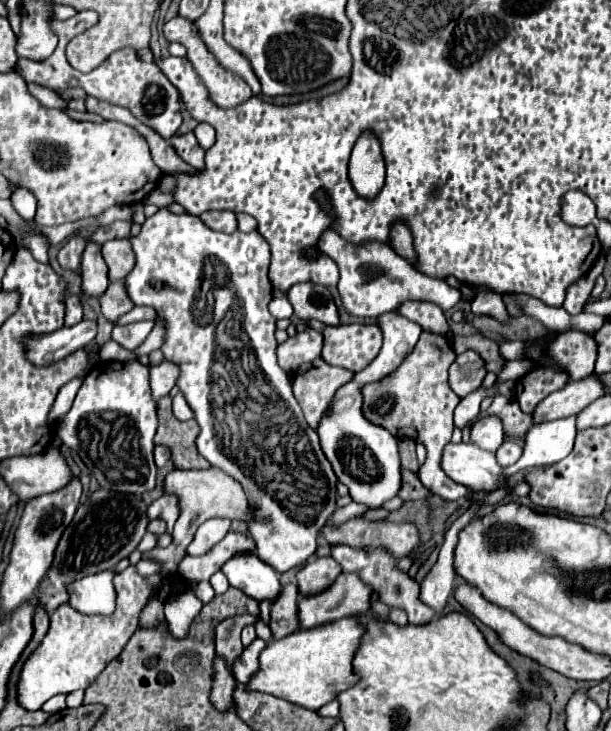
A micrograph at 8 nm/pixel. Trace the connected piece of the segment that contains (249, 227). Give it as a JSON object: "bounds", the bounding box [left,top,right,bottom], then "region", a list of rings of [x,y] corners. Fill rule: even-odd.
{"bounds":[236,214,256,232],"region":[[[236,214],[236,220],[238,220],[238,230],[240,232],[252,232],[256,230],[256,220],[250,216],[250,214]]]}

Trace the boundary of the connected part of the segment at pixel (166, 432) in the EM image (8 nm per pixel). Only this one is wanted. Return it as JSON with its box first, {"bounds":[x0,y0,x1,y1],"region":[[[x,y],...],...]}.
{"bounds":[154,396,210,468],"region":[[[170,396],[160,398],[160,402],[158,402],[158,430],[156,430],[154,442],[170,448],[170,454],[172,454],[170,460],[176,468],[210,468],[210,462],[206,458],[202,458],[196,450],[196,444],[194,444],[196,436],[198,436],[196,420],[186,420],[186,422],[176,420],[172,414],[172,398]]]}

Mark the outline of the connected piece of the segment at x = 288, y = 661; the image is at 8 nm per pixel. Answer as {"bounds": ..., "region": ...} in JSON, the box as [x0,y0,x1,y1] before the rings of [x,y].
{"bounds":[246,618,362,710],"region":[[[342,618],[318,628],[296,630],[286,638],[272,640],[260,652],[260,666],[246,682],[248,692],[262,692],[278,696],[290,704],[318,710],[326,702],[346,688],[350,688],[358,678],[352,672],[352,658],[358,648],[358,638],[362,628],[356,618]]]}

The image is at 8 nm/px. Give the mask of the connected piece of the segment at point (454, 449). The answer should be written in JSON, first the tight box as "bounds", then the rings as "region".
{"bounds":[440,444,504,492],"region":[[[446,444],[440,466],[450,480],[466,484],[472,492],[492,492],[504,484],[494,454],[478,450],[474,444]]]}

